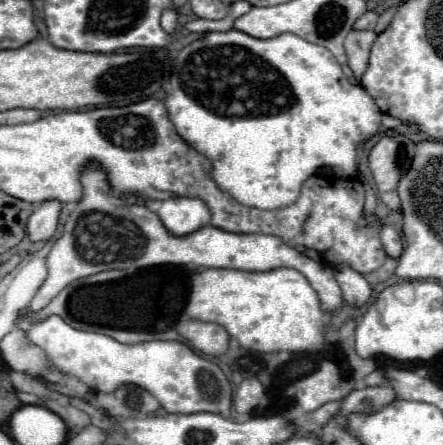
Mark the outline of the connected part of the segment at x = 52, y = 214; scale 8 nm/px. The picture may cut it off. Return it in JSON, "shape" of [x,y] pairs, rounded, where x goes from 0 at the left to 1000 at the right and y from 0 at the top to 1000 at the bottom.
{"shape":[[[104,452],[95,461],[86,461],[90,470],[81,470],[68,492],[63,492],[63,533],[68,542],[104,542],[122,528],[126,510],[131,510],[131,483],[135,483],[135,465],[140,456],[131,452]]]}

